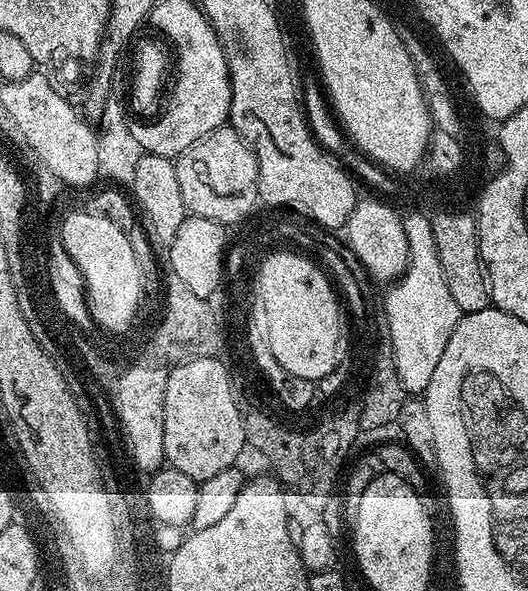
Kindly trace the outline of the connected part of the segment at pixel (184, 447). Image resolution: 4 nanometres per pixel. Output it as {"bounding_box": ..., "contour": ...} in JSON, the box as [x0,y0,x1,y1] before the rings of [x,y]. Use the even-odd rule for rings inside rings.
{"bounding_box":[164,357,246,482],"contour":[[[219,357],[192,358],[168,370],[166,400],[164,401],[164,456],[167,465],[178,472],[186,472],[197,482],[210,480],[218,472],[231,470],[237,465],[236,457],[246,450],[239,420],[240,408],[236,403],[231,386],[232,375],[229,367],[220,363]]]}

